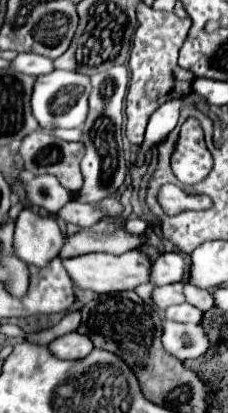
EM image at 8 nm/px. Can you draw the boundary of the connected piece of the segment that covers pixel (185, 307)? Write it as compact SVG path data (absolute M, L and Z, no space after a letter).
M181 303L181 305L169 307L165 311L165 317L173 321L181 321L181 323L201 323L203 311L197 311L197 307L193 307L191 303Z

